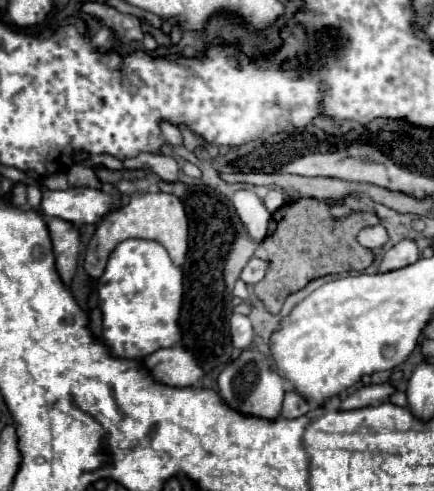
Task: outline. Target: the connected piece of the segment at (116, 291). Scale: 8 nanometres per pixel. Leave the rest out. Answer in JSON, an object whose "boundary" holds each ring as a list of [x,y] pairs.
{"boundary":[[[127,239],[119,243],[119,247],[111,253],[105,273],[97,281],[97,297],[99,307],[103,311],[103,331],[101,339],[107,345],[109,353],[119,359],[143,359],[143,355],[151,355],[157,349],[173,347],[179,343],[179,311],[183,299],[183,273],[173,265],[163,245],[145,239]]]}

